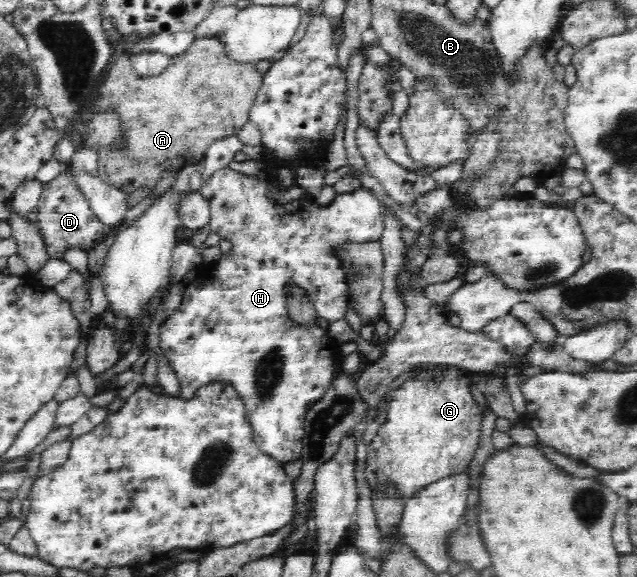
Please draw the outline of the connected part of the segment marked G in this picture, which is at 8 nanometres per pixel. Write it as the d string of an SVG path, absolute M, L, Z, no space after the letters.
M445 365L443 369L431 366L431 368L421 370L419 374L411 376L394 390L387 419L366 448L364 476L371 490L375 487L381 489L393 483L401 489L403 497L408 499L425 485L431 484L441 477L449 476L451 473L467 469L479 448L481 418L483 418L484 412L484 409L471 396L468 376L469 371L453 365Z

